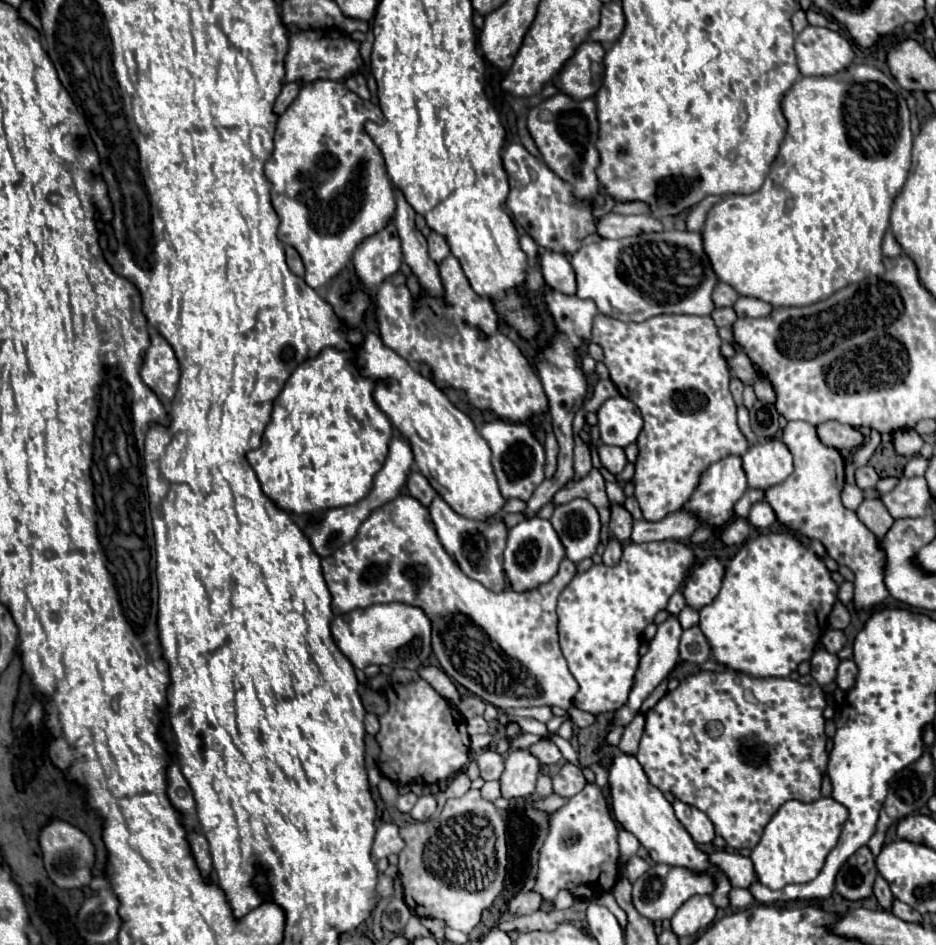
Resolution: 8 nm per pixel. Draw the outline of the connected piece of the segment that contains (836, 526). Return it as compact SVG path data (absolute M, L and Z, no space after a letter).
M788 422L782 434L784 444L790 448L790 452L794 452L794 472L786 478L786 482L766 490L766 502L774 508L782 524L800 530L808 538L818 538L826 546L830 558L854 572L856 608L870 608L872 604L880 604L888 596L888 588L884 584L888 562L886 552L874 532L860 522L856 512L846 510L840 502L840 492L844 486L842 454L836 448L822 444L816 426L812 426L810 422Z

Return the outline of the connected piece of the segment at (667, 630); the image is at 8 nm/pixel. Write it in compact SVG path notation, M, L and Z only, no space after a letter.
M668 616L668 618L658 626L658 632L656 632L656 636L654 636L652 642L650 642L648 652L642 656L642 664L640 664L640 668L638 668L638 684L634 684L634 692L630 692L630 700L626 702L626 706L622 706L622 708L616 712L616 718L614 718L612 726L610 726L610 732L608 732L608 736L604 738L606 744L610 744L610 746L616 746L616 744L618 744L618 740L620 740L620 736L622 736L622 726L626 726L626 724L638 714L640 704L650 696L650 692L652 692L652 690L672 672L672 668L678 664L678 642L680 642L680 634L682 634L682 626L680 626L680 622L678 622L676 616Z

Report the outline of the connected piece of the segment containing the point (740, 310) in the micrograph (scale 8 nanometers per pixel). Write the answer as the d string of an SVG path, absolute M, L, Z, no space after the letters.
M740 296L738 302L734 304L734 310L736 314L742 318L742 316L750 316L750 318L762 318L762 316L768 316L774 308L768 304L768 302L762 302L758 298L750 298L750 296Z

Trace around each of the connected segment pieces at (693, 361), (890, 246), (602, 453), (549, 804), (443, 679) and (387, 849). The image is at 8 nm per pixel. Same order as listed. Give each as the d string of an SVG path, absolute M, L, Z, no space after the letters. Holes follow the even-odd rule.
M598 314L596 320L594 320L594 328L592 328L592 342L600 344L602 350L604 350L604 364L606 368L610 370L610 378L612 382L616 384L618 392L622 396L626 396L628 400L632 400L640 412L642 412L642 418L644 418L644 428L636 440L638 444L638 460L636 460L636 474L634 474L634 496L642 508L642 514L648 522L660 522L666 514L682 508L694 494L694 490L698 488L700 484L700 478L704 474L704 470L718 462L720 458L724 456L730 456L730 454L744 454L750 444L748 440L744 438L744 434L740 432L738 424L736 424L736 404L734 404L734 398L730 394L730 368L728 368L728 362L726 358L722 356L720 352L720 346L722 346L722 338L718 336L718 328L714 324L714 320L710 316L652 316L650 320L646 322L622 322L622 320L616 320L616 318L610 318L610 316L604 316L604 314Z
M887 232L885 234L884 240L882 243L882 251L885 257L896 258L895 256L897 254L894 254L894 253L898 253L897 256L902 256L902 254L904 254L900 248L900 245L894 239L895 237L893 236L891 232ZM884 241L886 242L885 248L884 248Z
M600 442L598 444L598 456L600 456L602 466L614 476L618 476L626 466L626 456L624 456L622 448L610 448L608 444Z
M552 794L549 797L538 801L538 808L546 808L546 810L554 812L554 810L558 810L560 806L564 806L564 804L566 804L567 801L567 799L558 797L558 795L556 794Z
M424 666L424 668L418 670L418 674L420 674L440 696L444 696L446 700L450 700L452 704L456 704L456 702L460 700L456 686L452 684L452 680L450 680L440 668L436 668L436 666Z
M394 822L382 824L376 830L376 838L374 838L374 848L372 848L372 858L380 860L386 858L390 854L400 854L404 848L404 840L400 836L400 828Z

